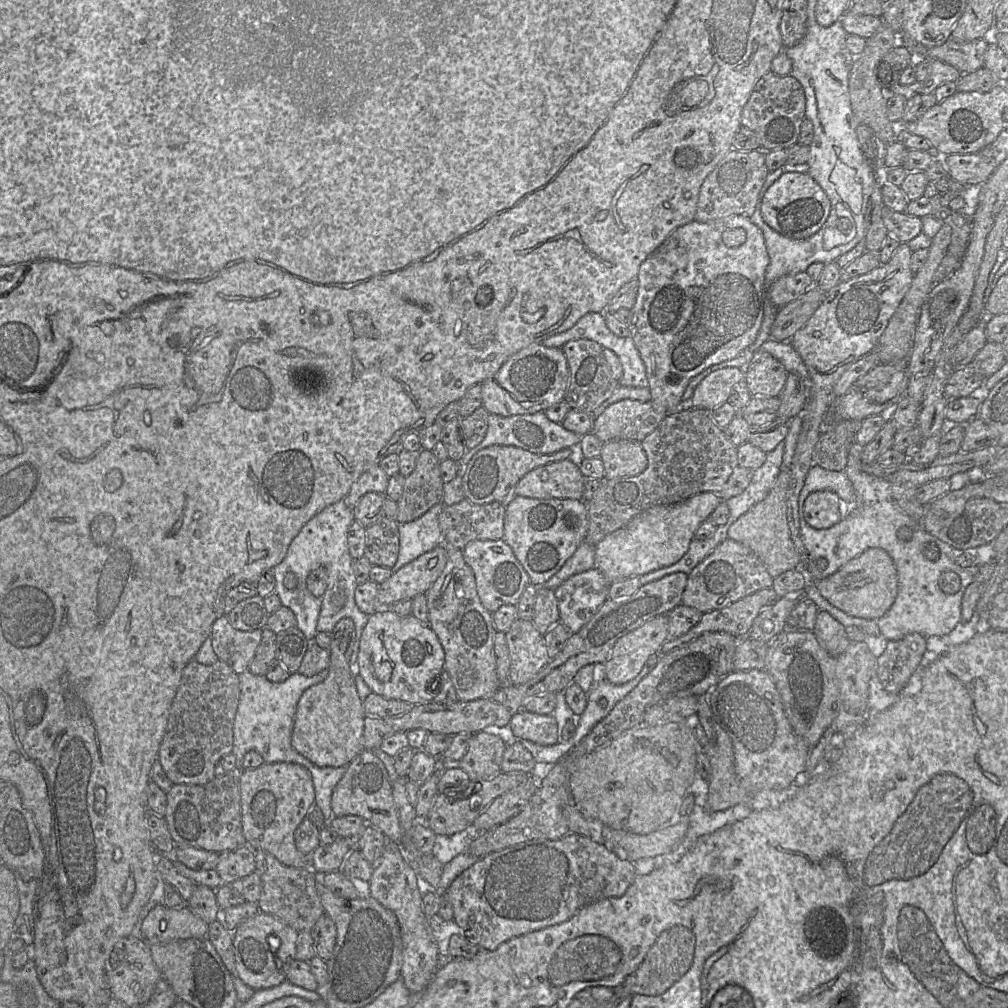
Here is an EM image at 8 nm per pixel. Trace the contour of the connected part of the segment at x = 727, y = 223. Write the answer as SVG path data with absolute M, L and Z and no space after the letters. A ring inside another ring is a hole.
M730 215L709 222L693 220L674 230L641 264L637 280L638 293L631 309L630 336L646 368L651 393L650 401L676 411L691 378L704 369L734 359L746 352L755 341L764 316L763 285L770 263L761 229L748 217ZM743 228L745 242L728 247L722 240L726 229Z

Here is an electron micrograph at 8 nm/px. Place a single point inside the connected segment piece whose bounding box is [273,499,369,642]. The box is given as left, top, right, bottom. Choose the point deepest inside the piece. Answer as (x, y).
(322, 541)

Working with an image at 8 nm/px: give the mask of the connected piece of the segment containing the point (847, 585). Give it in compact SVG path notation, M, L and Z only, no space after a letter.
M868 548L829 577L813 579L820 594L833 606L858 618L878 619L893 605L898 594L898 575L890 555L882 548Z

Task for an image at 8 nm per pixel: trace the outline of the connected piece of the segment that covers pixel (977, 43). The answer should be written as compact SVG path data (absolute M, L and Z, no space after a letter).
M949 38L940 45L928 47L926 57L952 65L962 74L970 73L984 66L988 44L989 38L971 41L955 41Z

